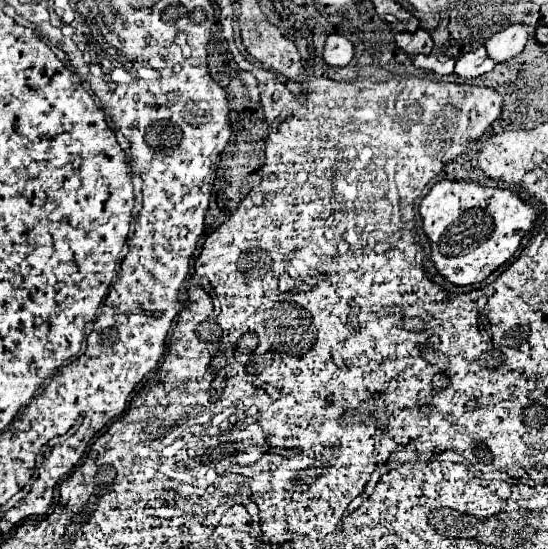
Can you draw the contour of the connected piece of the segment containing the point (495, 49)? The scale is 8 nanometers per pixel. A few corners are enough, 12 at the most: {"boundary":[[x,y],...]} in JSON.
{"boundary":[[509,25],[487,39],[485,49],[495,63],[523,51],[527,25]]}

